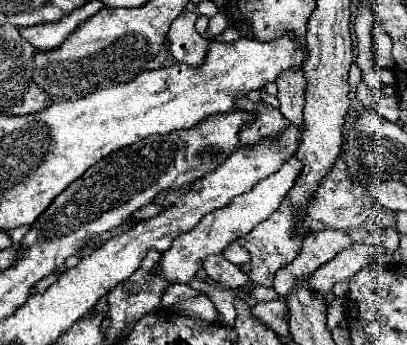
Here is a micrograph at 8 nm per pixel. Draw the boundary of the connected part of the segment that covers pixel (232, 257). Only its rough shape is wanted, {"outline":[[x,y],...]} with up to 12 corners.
{"outline":[[240,243],[228,247],[224,259],[240,265],[250,261],[248,251]]}

